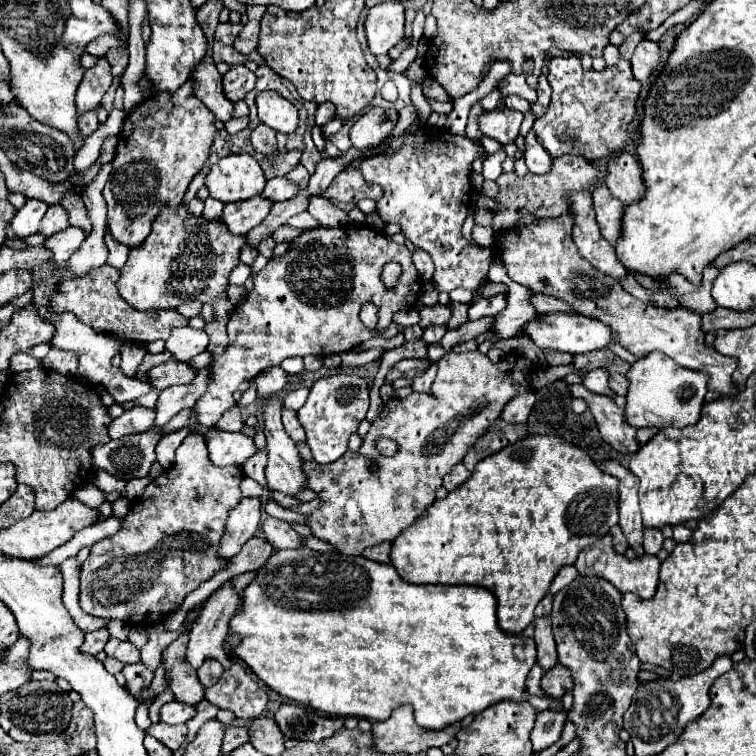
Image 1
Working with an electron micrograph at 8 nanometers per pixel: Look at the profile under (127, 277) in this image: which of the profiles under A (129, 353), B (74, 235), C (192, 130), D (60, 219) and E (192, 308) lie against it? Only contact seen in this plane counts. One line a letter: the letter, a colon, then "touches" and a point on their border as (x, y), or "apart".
A: apart
B: apart
C: touches (153, 221)
D: apart
E: touches (190, 300)

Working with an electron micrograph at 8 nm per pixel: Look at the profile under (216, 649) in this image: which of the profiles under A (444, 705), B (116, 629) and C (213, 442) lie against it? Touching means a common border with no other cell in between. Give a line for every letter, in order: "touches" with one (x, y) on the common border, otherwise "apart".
A: touches (228, 623)
B: apart
C: apart

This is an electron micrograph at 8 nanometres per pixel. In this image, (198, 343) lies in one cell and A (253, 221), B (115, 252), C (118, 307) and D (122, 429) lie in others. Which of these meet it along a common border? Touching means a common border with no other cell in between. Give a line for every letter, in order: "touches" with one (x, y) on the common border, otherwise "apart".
A: apart
B: apart
C: touches (173, 329)
D: apart

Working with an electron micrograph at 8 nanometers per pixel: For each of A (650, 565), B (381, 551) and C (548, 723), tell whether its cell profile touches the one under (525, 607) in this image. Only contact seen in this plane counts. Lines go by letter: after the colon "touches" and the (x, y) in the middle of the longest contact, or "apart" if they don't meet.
A: touches (590, 546)
B: touches (390, 551)
C: apart

